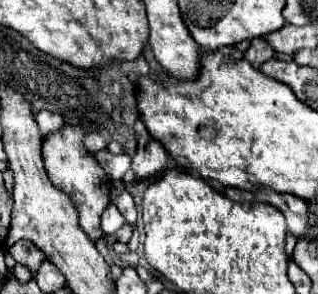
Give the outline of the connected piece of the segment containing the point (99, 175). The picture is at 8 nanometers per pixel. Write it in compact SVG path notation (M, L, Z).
M67 125L63 131L49 135L43 141L43 163L47 177L51 177L51 183L59 187L63 193L67 193L79 213L79 223L81 229L89 235L91 241L99 241L103 237L103 231L99 227L99 217L109 205L109 177L105 171L99 167L95 157L83 149L81 143L83 131L79 127Z

